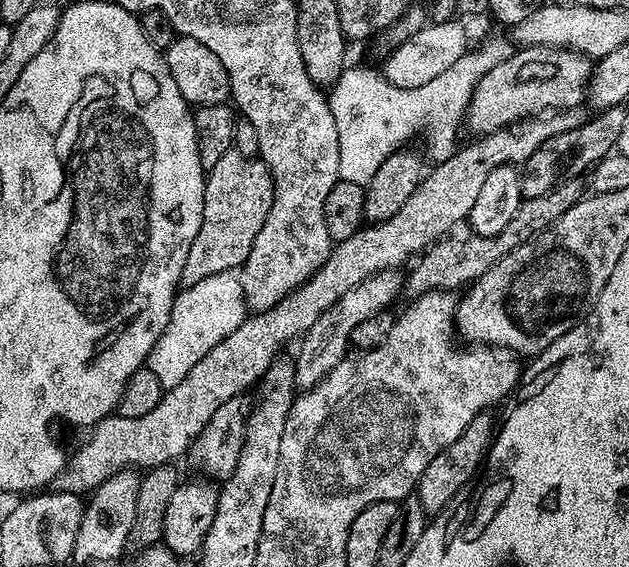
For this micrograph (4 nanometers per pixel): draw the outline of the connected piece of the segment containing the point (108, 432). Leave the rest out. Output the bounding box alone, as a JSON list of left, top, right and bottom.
[54,107,587,495]

